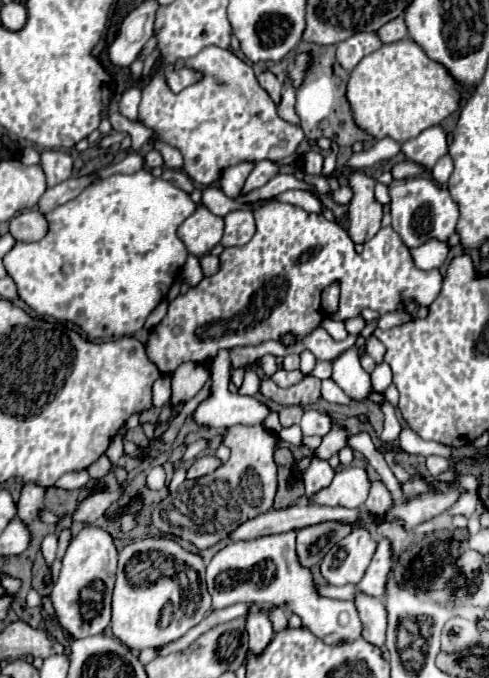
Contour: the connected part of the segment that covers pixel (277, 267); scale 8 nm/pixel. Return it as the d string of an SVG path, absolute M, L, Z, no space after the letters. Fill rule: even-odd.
M270 199L254 209L254 219L256 235L242 247L226 247L220 253L218 273L204 277L184 295L180 293L170 303L166 317L150 331L146 341L146 355L160 369L160 373L170 375L172 371L176 371L178 365L186 361L204 365L212 361L220 349L230 351L234 347L280 341L288 333L292 333L296 343L300 343L306 335L316 331L326 317L334 321L344 321L358 317L364 309L374 309L380 315L386 315L390 311L398 311L408 299L414 299L416 305L428 307L440 293L440 271L416 269L408 247L404 247L400 235L392 227L382 227L374 239L366 241L364 251L358 253L348 231L344 231L338 223L328 221L322 213L306 213L302 207ZM336 281L340 283L338 311L326 313L322 309L322 291ZM176 327L180 329L178 335L174 333Z

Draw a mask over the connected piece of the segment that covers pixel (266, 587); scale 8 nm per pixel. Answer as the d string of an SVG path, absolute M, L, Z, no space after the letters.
M296 531L258 537L252 541L236 541L220 549L208 563L208 591L212 593L212 609L232 603L276 603L288 613L296 613L302 625L328 643L352 641L360 637L360 617L354 601L326 599L318 595L312 571L306 569L296 553Z

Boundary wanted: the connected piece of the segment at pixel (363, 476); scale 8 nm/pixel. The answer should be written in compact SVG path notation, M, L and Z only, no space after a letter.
M346 467L336 471L330 487L322 489L316 493L310 503L318 505L328 505L328 507L348 507L348 509L358 509L364 505L370 493L370 477L366 469L360 467Z

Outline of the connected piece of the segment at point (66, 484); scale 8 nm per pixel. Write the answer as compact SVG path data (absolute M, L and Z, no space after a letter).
M87 470L66 473L56 483L56 486L66 490L80 490L90 481Z

